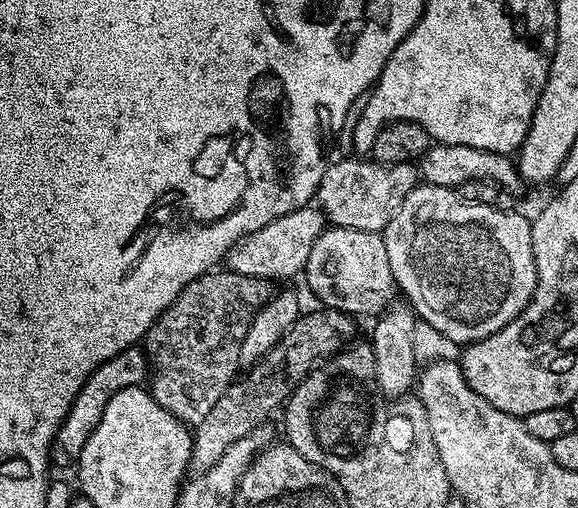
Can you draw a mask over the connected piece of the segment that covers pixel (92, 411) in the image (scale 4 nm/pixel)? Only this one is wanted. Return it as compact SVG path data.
M136 346L126 349L122 354L114 354L114 358L102 362L102 366L98 366L98 370L94 370L86 378L82 390L78 390L78 398L74 398L74 402L70 406L70 414L66 414L66 418L52 443L51 463L55 467L57 464L60 468L71 469L79 460L82 446L86 446L94 426L98 426L98 422L102 418L102 410L106 410L106 402L110 402L110 398L114 398L114 394L118 394L118 390L143 385L149 376L148 357Z

